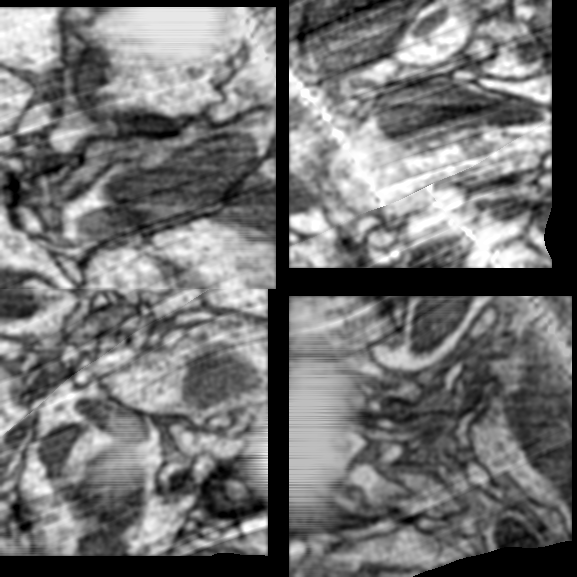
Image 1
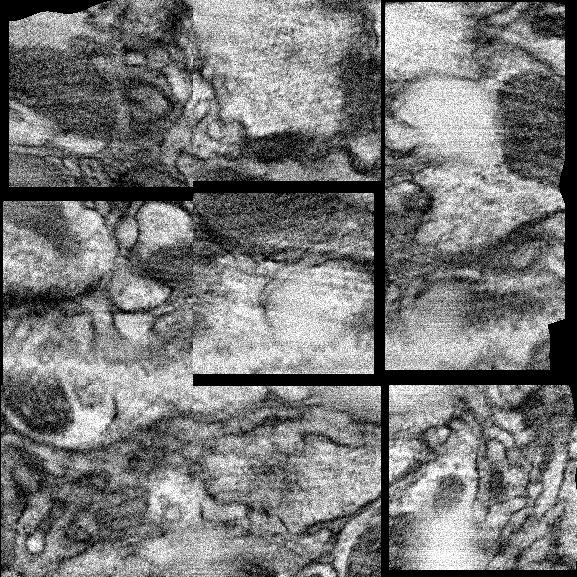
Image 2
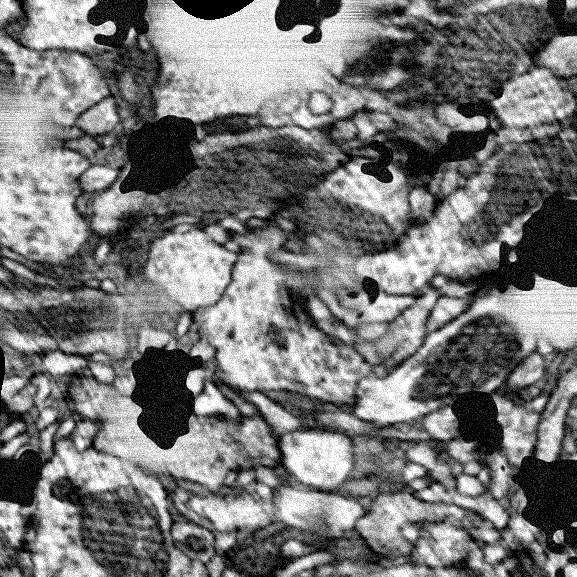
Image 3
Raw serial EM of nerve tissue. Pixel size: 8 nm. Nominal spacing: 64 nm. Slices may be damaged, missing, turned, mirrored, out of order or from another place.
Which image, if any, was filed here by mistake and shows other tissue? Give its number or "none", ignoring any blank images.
none

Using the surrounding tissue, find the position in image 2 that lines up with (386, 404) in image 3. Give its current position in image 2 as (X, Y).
(94, 427)

